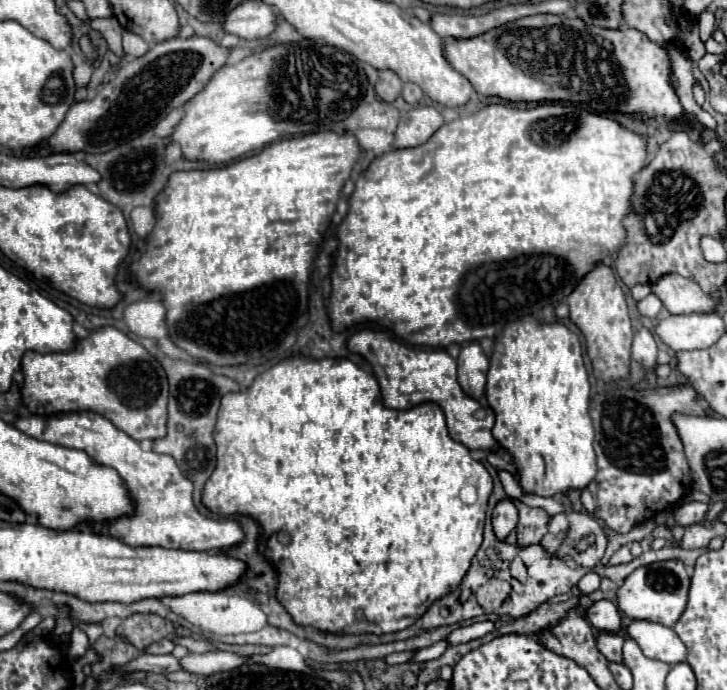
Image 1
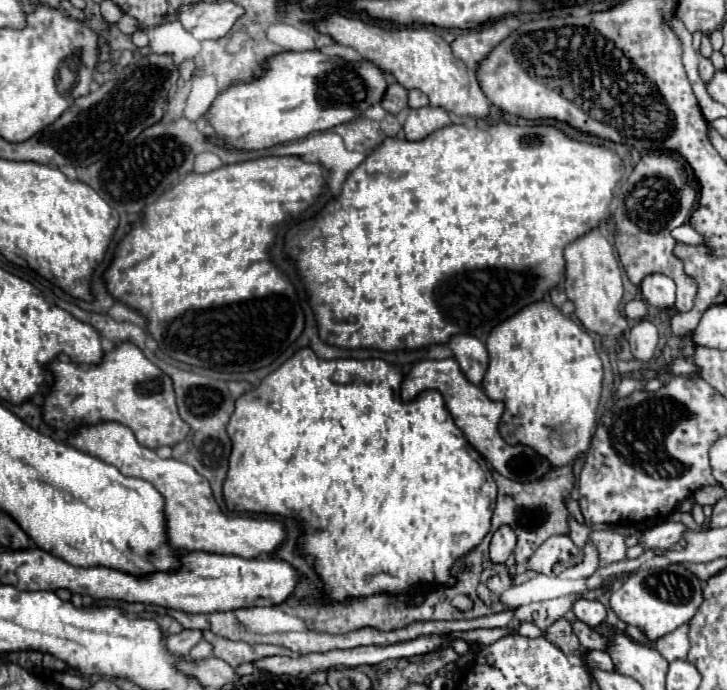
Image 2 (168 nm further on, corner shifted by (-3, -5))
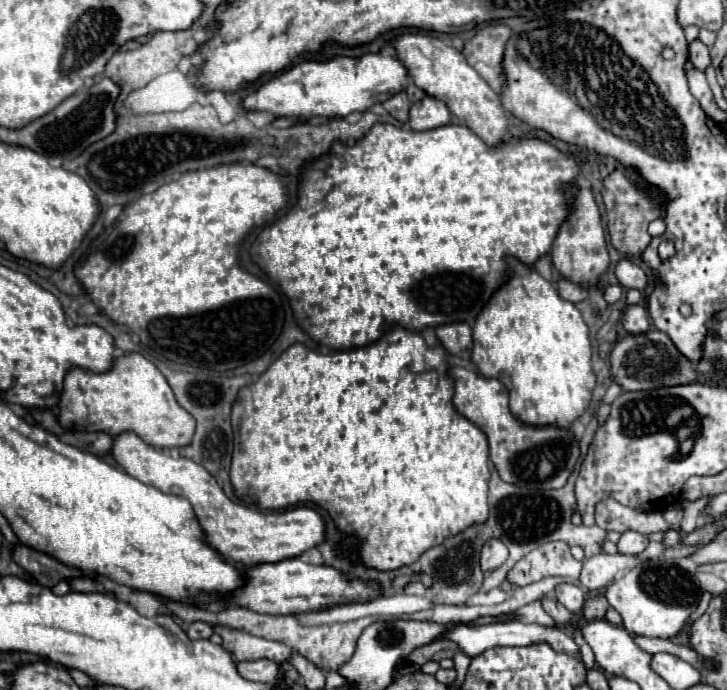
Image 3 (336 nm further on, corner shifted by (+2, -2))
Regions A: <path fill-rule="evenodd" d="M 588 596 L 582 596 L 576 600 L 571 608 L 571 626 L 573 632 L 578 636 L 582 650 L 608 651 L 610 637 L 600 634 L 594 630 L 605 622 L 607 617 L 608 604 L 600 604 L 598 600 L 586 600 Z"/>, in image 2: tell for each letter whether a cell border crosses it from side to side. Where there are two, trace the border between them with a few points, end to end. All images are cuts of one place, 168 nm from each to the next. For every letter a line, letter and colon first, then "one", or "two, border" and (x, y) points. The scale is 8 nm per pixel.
A: two, border (572, 618), (577, 618), (594, 628)

